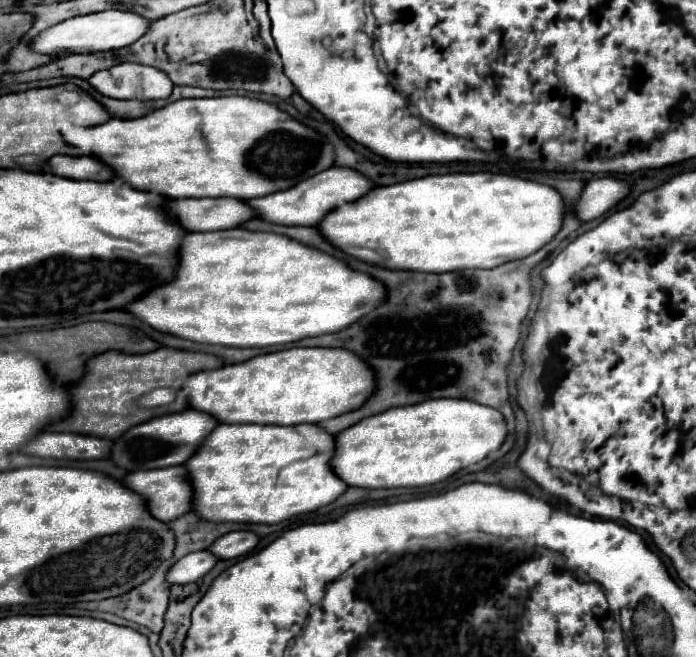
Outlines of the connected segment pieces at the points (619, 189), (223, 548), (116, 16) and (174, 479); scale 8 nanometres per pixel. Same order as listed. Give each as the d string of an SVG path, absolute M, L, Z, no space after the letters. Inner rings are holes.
M612 177L594 179L584 185L584 191L576 201L574 213L580 221L592 221L606 213L610 207L614 207L620 199L624 199L628 191L630 187L626 181L618 181Z
M232 531L216 539L208 551L218 559L236 559L248 555L258 543L258 535L250 531Z
M112 9L112 11L100 11L100 13L92 13L92 15L80 15L80 17L72 17L72 19L66 19L54 27L48 27L44 29L38 37L34 37L32 41L32 51L36 53L42 53L42 55L68 55L68 53L96 53L88 47L94 47L94 45L122 45L120 49L132 45L134 41L138 41L138 37L148 29L150 21L136 15L136 13L130 13L130 11L118 11L118 9ZM76 45L86 45L86 49L74 49Z
M182 465L178 467L168 467L168 469L148 469L148 471L130 471L126 473L120 483L128 489L132 489L134 493L138 493L144 499L144 505L148 509L148 513L158 519L158 521L174 521L176 517L190 513L192 509L192 487L188 483L186 477L186 469Z

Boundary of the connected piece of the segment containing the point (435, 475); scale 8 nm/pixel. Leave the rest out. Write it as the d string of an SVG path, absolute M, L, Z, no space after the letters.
M468 399L422 401L420 405L392 407L340 431L334 437L336 449L330 467L348 487L424 487L482 461L496 451L504 439L504 417L492 407Z

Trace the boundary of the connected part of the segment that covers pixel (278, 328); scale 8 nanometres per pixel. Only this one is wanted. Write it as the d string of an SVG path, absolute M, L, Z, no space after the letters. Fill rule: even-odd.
M226 229L226 231L210 231L210 233L186 233L180 245L178 265L176 265L176 273L172 281L168 281L166 285L160 285L158 289L150 289L144 297L138 297L136 301L130 301L124 307L124 311L132 313L136 319L148 323L156 331L170 333L170 335L176 335L180 339L188 339L194 343L210 343L210 345L226 345L226 347L268 347L268 345L284 345L284 343L292 343L304 337L316 337L322 333L334 333L336 329L344 329L352 325L352 321L358 321L360 317L364 317L364 313L368 313L368 309L372 309L372 305L380 301L382 293L384 289L380 289L380 285L376 285L376 281L372 281L372 277L368 277L366 273L352 271L340 259L330 257L318 249L304 247L302 243L292 241L284 235L264 233L264 231L252 233L244 229Z

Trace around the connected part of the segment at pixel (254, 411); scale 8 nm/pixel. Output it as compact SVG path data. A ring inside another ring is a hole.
M292 347L266 355L252 357L236 365L224 365L210 371L192 373L180 379L180 391L188 399L188 405L196 411L212 415L218 423L272 423L272 425L300 425L300 423L322 423L358 409L372 393L372 373L358 357L344 349L322 349L322 347Z

